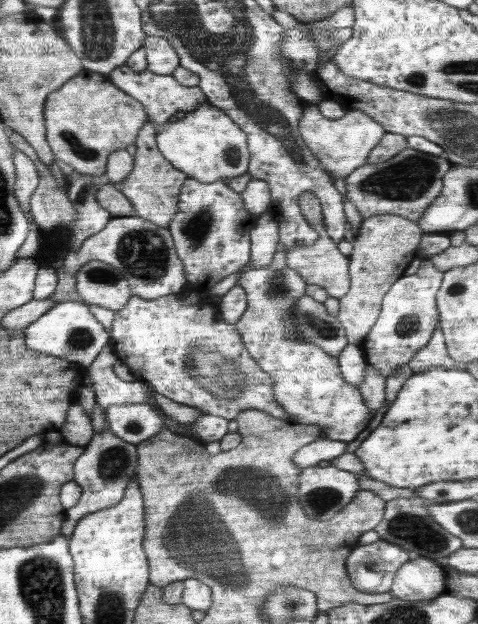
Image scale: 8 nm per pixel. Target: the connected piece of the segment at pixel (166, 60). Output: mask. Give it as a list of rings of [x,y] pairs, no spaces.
[[[146,36],[143,49],[146,51],[147,69],[156,75],[171,75],[180,66],[176,51],[163,37]]]

